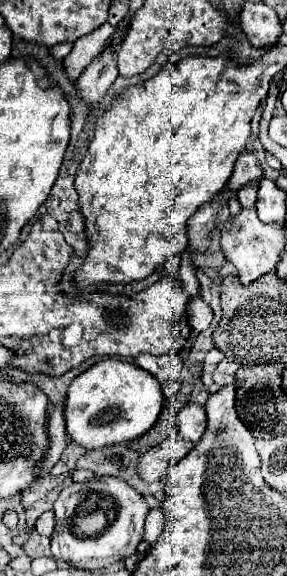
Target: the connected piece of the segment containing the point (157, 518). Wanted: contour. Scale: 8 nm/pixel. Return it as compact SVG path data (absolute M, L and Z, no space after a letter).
M153 508L147 516L147 522L145 522L145 542L147 544L153 544L157 542L159 534L163 532L163 526L165 526L165 512L163 508Z

